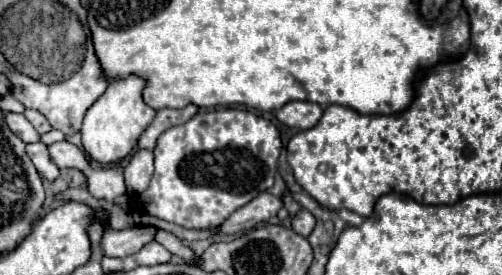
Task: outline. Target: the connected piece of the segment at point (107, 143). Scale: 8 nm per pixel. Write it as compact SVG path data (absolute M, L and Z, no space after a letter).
M128 75L124 79L114 79L114 81L110 81L108 89L96 99L96 103L86 111L80 133L82 133L82 145L94 161L100 161L106 165L122 161L128 153L132 153L132 149L136 147L144 129L156 117L156 111L152 107L148 107L142 99L144 85L146 85L146 81L136 75Z

